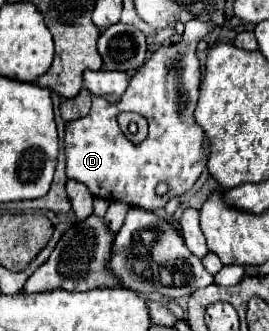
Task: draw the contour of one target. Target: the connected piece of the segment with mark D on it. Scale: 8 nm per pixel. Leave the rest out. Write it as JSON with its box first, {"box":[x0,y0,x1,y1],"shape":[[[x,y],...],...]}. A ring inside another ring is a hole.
{"box":[64,20,216,210],"shape":[[[202,20],[186,22],[186,32],[184,32],[182,42],[158,48],[152,54],[152,58],[146,60],[146,64],[142,64],[142,68],[138,68],[136,74],[130,78],[130,84],[118,104],[110,104],[104,98],[94,96],[88,116],[66,124],[64,144],[66,144],[66,176],[68,178],[74,178],[86,184],[94,196],[114,200],[114,202],[132,202],[132,206],[138,206],[144,210],[164,208],[172,196],[182,196],[186,190],[192,188],[192,184],[196,182],[196,178],[202,174],[206,166],[206,152],[202,150],[202,146],[206,146],[206,140],[208,140],[204,130],[194,120],[194,108],[198,102],[198,88],[200,88],[200,78],[202,78],[200,62],[196,60],[196,44],[214,28],[216,24],[202,22]],[[124,110],[142,114],[148,120],[148,138],[138,146],[128,142],[128,138],[122,134],[116,122],[116,114]],[[160,182],[166,182],[170,186],[168,194],[164,196],[156,194],[156,186]]]}

